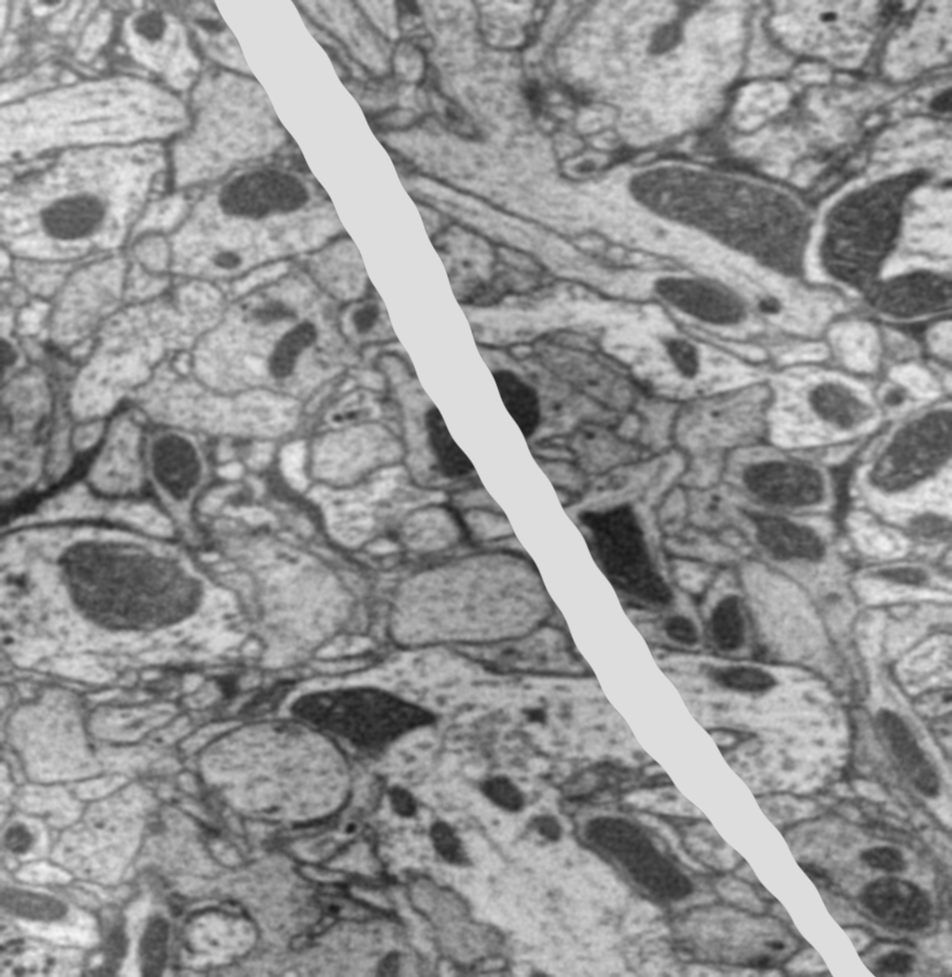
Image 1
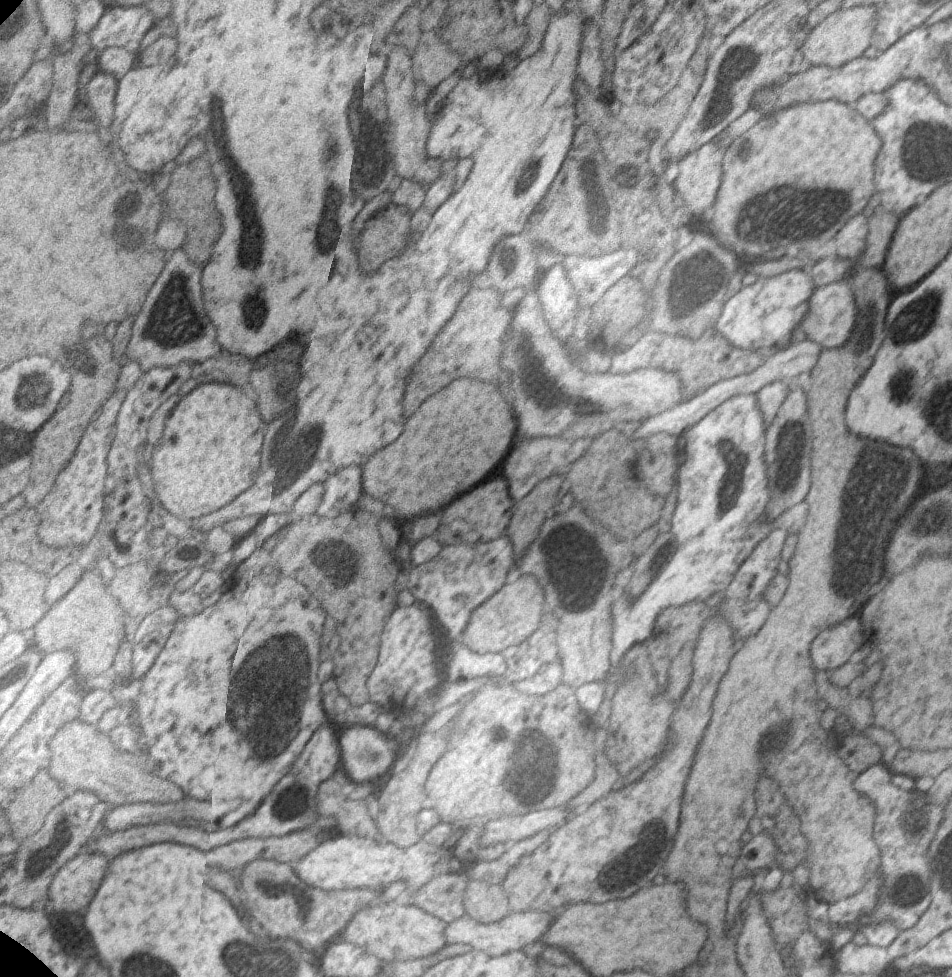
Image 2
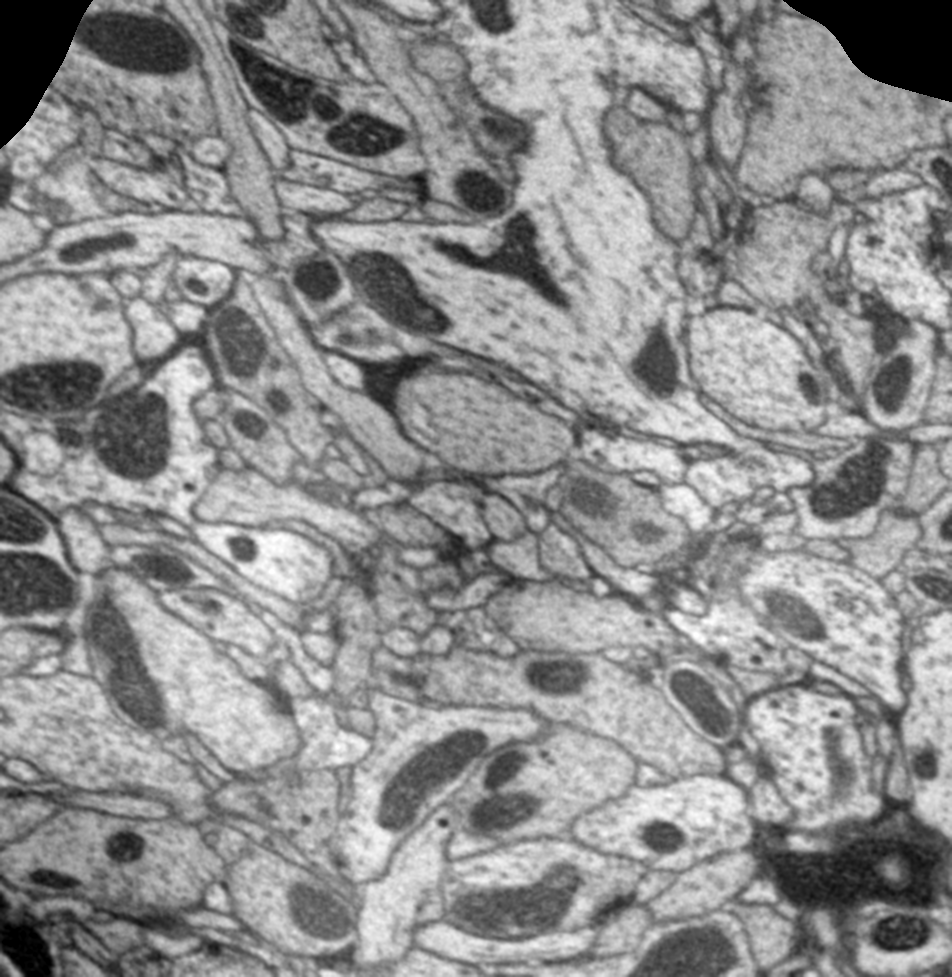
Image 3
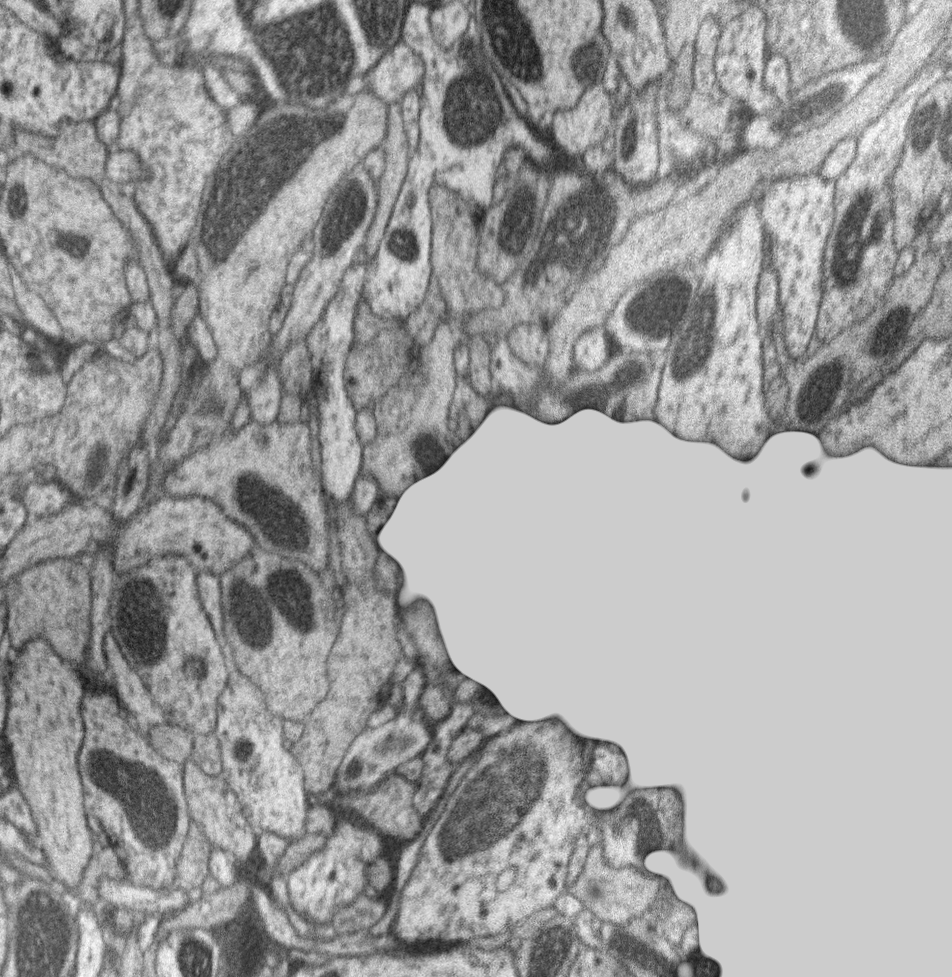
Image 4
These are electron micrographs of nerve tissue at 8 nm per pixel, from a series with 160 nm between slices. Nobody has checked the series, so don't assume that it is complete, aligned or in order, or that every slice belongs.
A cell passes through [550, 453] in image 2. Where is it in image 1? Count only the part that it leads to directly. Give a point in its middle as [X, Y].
[488, 525]

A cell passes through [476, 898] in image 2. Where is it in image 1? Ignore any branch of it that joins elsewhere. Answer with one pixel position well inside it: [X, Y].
[153, 254]

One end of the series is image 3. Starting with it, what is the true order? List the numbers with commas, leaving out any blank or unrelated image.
3, 4, 1, 2

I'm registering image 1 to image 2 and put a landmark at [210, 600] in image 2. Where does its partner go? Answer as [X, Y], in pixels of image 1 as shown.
[140, 681]

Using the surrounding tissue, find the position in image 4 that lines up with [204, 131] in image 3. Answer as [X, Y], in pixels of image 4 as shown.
[800, 101]

